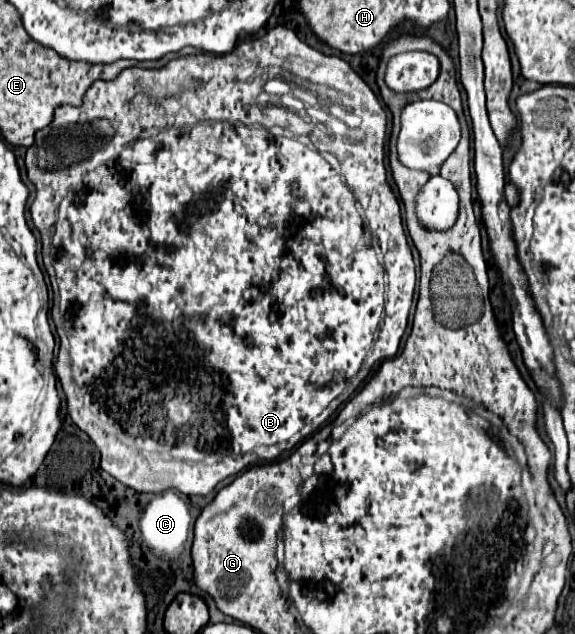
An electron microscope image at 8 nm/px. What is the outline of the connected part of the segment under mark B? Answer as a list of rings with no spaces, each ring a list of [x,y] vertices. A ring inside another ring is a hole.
[[[287,27],[272,28],[265,35],[261,35],[261,37],[247,37],[243,41],[239,41],[235,45],[235,49],[231,53],[227,53],[227,55],[215,55],[215,53],[187,55],[171,60],[159,71],[147,71],[147,69],[139,69],[139,67],[129,67],[129,69],[121,71],[111,81],[95,81],[87,89],[87,93],[83,95],[83,105],[79,105],[79,107],[59,105],[59,109],[55,111],[53,121],[47,127],[43,127],[43,129],[39,129],[35,133],[35,143],[27,149],[27,157],[25,157],[27,177],[29,177],[29,181],[37,189],[35,201],[31,203],[29,211],[31,211],[33,225],[39,231],[43,231],[41,233],[41,241],[43,241],[42,255],[44,260],[51,256],[51,243],[47,241],[47,237],[49,237],[49,233],[55,231],[53,233],[53,267],[45,267],[45,269],[51,279],[53,290],[58,288],[58,284],[55,284],[55,273],[57,273],[57,283],[59,283],[59,293],[61,293],[61,315],[63,315],[65,327],[67,327],[67,336],[64,336],[63,329],[60,332],[62,346],[54,364],[55,373],[57,373],[57,377],[59,377],[59,381],[63,385],[65,397],[67,397],[67,413],[73,419],[73,423],[81,431],[85,431],[91,437],[91,441],[97,445],[97,449],[101,453],[101,469],[103,471],[107,471],[111,477],[115,477],[125,487],[129,487],[129,489],[133,489],[137,493],[143,493],[143,491],[145,493],[161,493],[161,491],[167,491],[167,489],[177,489],[177,491],[181,491],[185,495],[209,495],[217,487],[217,483],[221,483],[223,479],[227,479],[231,475],[239,475],[243,469],[253,467],[257,463],[271,463],[271,461],[278,459],[284,451],[291,451],[293,447],[297,447],[305,437],[309,437],[313,431],[317,431],[329,419],[329,415],[345,399],[349,399],[351,393],[355,393],[358,390],[378,363],[396,356],[401,343],[401,337],[403,337],[405,327],[407,327],[407,319],[409,319],[409,311],[411,311],[411,299],[413,299],[413,289],[416,287],[417,275],[413,253],[411,253],[411,247],[407,243],[407,235],[405,235],[403,221],[401,221],[401,207],[399,207],[397,195],[393,193],[393,189],[391,189],[391,185],[387,181],[387,171],[385,171],[385,137],[387,137],[387,113],[385,113],[383,105],[379,103],[379,99],[375,97],[375,93],[371,91],[371,87],[349,67],[347,61],[343,61],[337,55],[323,55],[323,53],[311,49],[309,45],[299,41],[299,37],[295,35],[295,32],[287,29]],[[272,127],[281,128],[283,135],[273,137],[273,134],[270,132]],[[43,221],[49,221],[49,227],[53,225],[53,231],[45,231],[43,229]],[[67,337],[69,337],[69,343],[71,343],[69,353],[66,353],[65,347]]]

